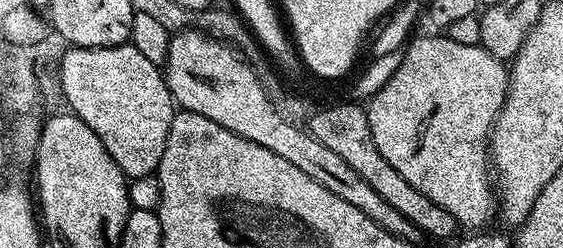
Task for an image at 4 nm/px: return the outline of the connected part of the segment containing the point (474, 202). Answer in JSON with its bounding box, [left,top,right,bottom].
[366,34,509,230]

